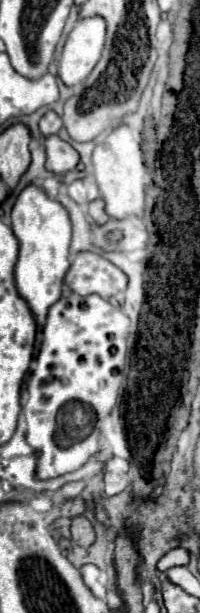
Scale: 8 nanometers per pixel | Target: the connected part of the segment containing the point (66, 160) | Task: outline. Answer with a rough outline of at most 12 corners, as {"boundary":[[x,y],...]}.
{"boundary":[[48,136],[46,170],[76,170],[80,154],[60,136]]}

